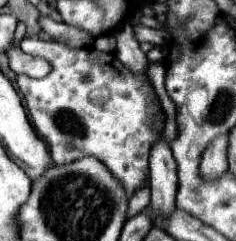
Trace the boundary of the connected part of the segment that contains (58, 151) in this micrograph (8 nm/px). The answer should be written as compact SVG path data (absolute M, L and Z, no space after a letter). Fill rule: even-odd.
M24 37L20 49L28 55L36 55L46 59L52 65L52 71L42 79L30 79L26 75L18 75L18 87L26 99L26 107L30 119L40 137L50 147L50 155L54 163L70 163L86 155L94 155L100 159L124 185L128 195L148 179L148 155L152 143L156 141L156 133L152 131L152 107L148 103L152 87L146 81L136 79L126 65L122 65L116 57L106 57L108 53L96 51L90 47L70 49L56 41L42 41L34 37Z

